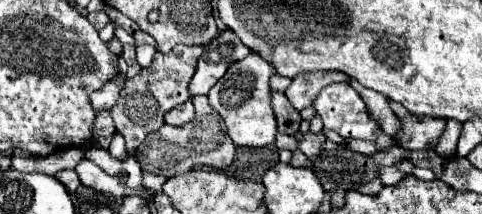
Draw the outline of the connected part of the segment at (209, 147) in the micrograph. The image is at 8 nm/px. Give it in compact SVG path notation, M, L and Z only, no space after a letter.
M207 96L194 97L197 97L193 100L195 107L197 107L195 120L191 120L185 126L163 124L159 130L149 134L145 138L145 142L135 150L135 158L143 170L161 172L165 176L183 174L183 172L189 172L189 170L198 167L209 167L213 170L221 170L221 172L231 170L235 146L233 146L233 142L229 142L229 136L225 134L225 124L221 122L221 116L209 106Z

